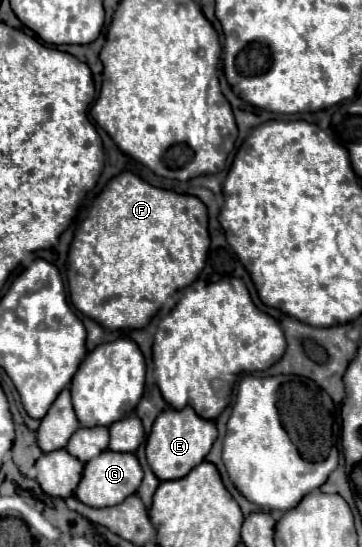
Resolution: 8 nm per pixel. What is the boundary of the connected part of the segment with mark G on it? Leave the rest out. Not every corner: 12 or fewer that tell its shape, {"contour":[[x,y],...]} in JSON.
{"contour":[[111,449],[87,461],[75,497],[109,507],[143,479],[135,453]]}

